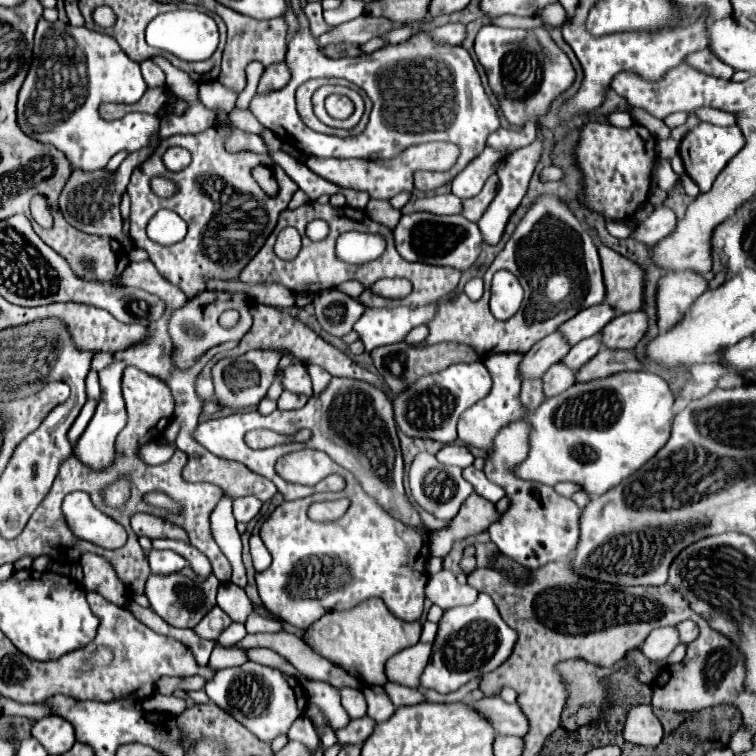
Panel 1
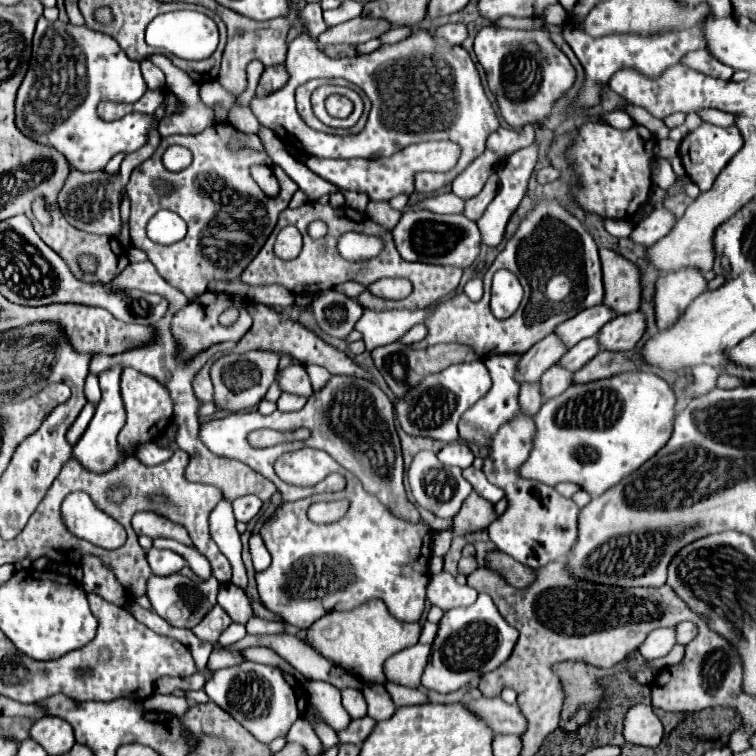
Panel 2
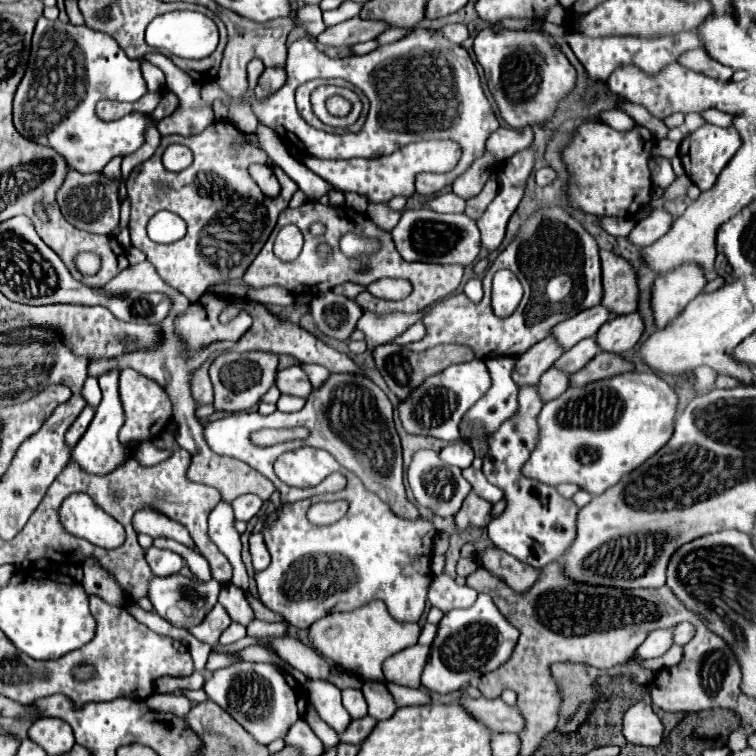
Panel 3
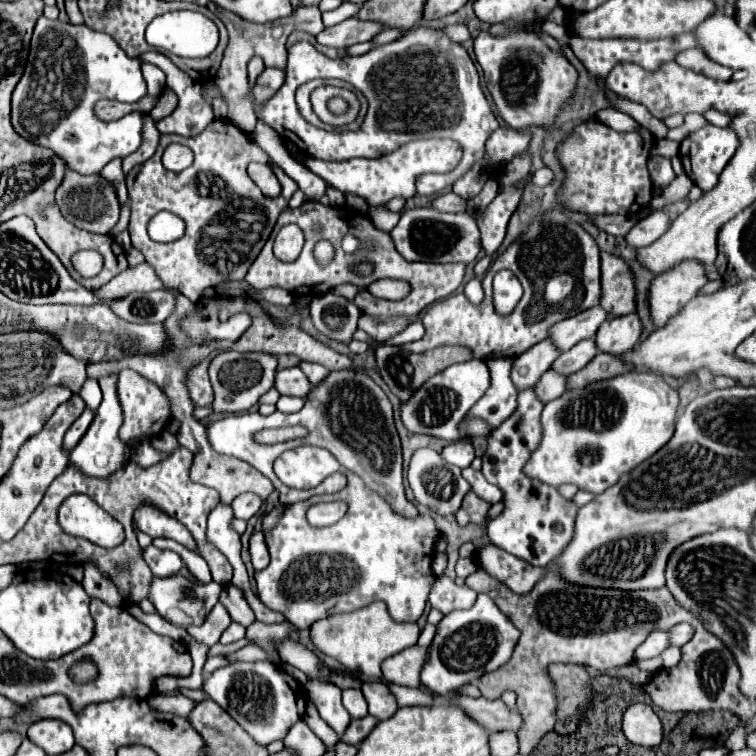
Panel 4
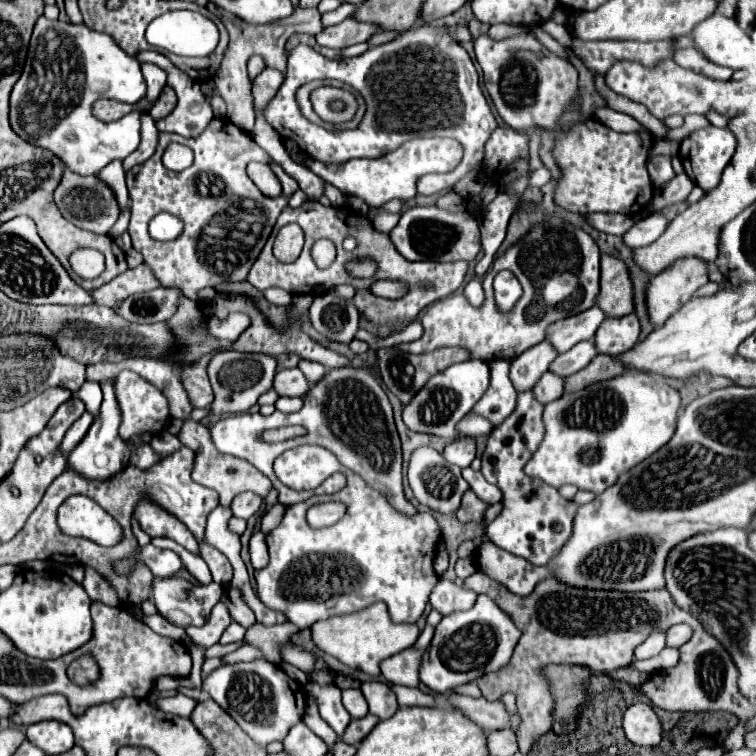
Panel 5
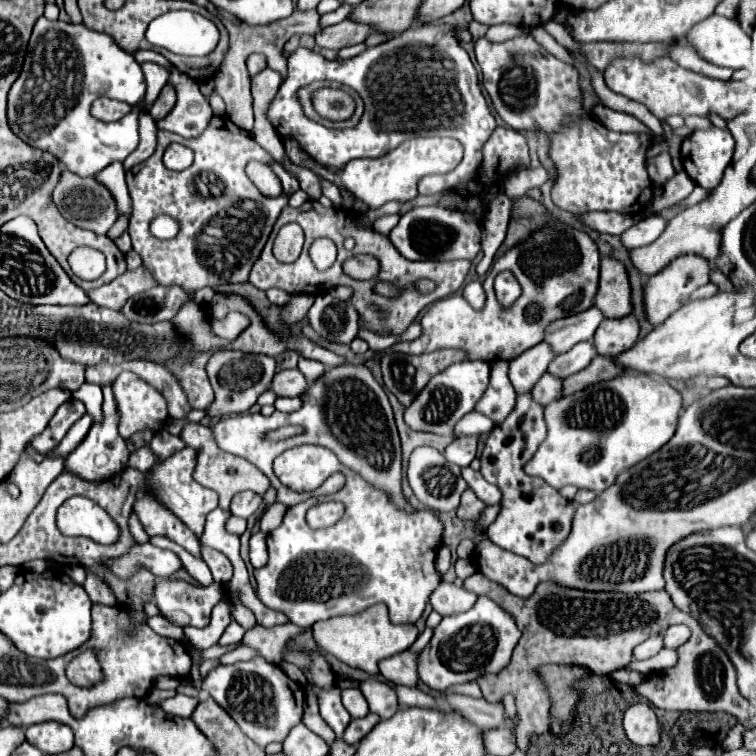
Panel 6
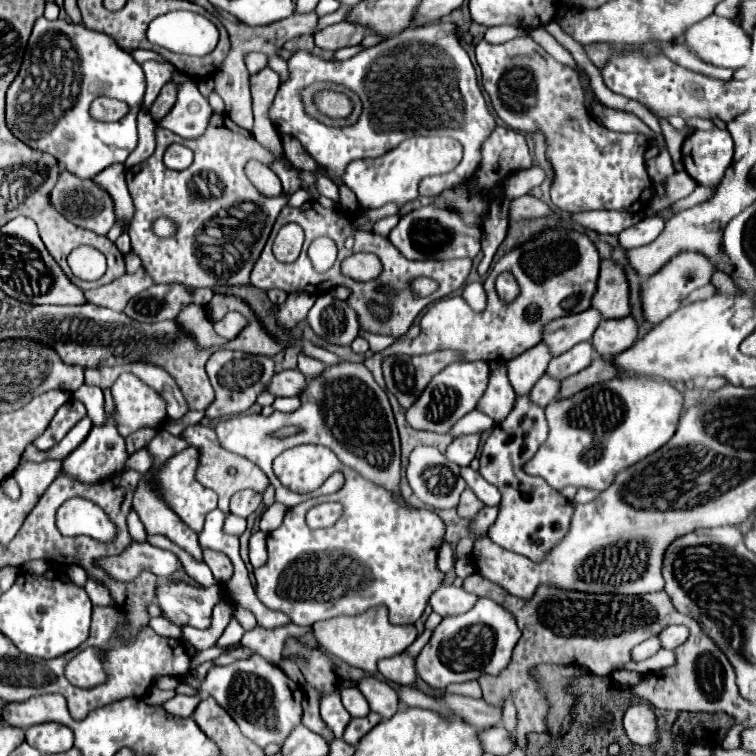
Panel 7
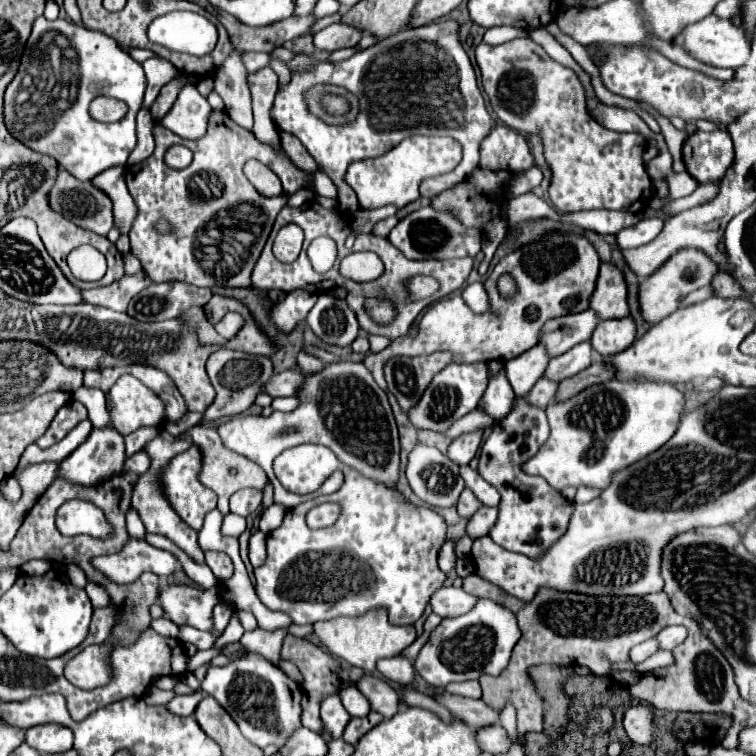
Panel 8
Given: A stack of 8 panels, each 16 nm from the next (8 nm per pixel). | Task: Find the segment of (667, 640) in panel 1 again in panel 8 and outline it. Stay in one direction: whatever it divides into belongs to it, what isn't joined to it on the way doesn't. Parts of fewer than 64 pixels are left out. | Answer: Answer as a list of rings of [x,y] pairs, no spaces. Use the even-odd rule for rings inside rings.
[[[650,638],[650,640],[638,644],[638,646],[634,646],[634,648],[630,650],[630,660],[638,664],[638,662],[650,658],[654,652],[658,652],[658,640],[656,640],[656,638]]]

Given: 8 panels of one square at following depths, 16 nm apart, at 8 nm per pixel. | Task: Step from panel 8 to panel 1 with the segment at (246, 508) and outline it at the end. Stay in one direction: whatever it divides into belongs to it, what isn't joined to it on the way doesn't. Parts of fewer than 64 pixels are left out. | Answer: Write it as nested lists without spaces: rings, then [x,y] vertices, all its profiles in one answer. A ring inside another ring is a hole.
[[[246,496],[246,498],[236,498],[234,500],[234,518],[236,522],[244,522],[248,524],[260,510],[262,502],[256,500],[254,496]]]

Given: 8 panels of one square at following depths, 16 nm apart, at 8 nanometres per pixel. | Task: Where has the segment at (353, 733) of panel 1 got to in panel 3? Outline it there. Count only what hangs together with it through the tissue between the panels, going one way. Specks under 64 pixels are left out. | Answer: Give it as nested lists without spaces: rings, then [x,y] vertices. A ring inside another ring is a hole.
[[[364,716],[364,718],[352,720],[350,726],[340,734],[340,742],[358,746],[368,738],[368,734],[372,732],[374,726],[376,726],[376,720],[372,720],[372,716]]]

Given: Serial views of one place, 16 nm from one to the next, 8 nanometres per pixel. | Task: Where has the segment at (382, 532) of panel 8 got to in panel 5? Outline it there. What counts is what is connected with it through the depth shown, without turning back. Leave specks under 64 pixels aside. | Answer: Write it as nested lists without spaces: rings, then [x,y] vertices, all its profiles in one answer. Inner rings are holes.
[[[348,468],[344,470],[348,484],[334,496],[312,496],[304,502],[288,506],[282,522],[266,534],[266,544],[270,552],[270,566],[254,572],[258,584],[258,598],[272,610],[282,612],[298,628],[310,628],[320,618],[334,614],[350,614],[360,608],[366,608],[374,602],[384,602],[394,622],[416,622],[428,602],[428,592],[436,584],[438,576],[434,574],[432,560],[436,554],[436,544],[442,536],[432,514],[404,516],[396,512],[378,492],[372,492]],[[338,496],[348,496],[348,512],[330,528],[312,528],[306,522],[306,510],[316,502],[338,500]]]

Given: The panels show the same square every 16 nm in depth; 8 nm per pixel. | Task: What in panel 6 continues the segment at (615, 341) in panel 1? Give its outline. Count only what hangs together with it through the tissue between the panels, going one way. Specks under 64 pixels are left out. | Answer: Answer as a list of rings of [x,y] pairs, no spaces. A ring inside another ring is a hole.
[[[628,314],[624,318],[606,318],[594,336],[594,346],[598,354],[604,356],[618,356],[626,350],[630,350],[640,334],[640,326],[634,314]]]

